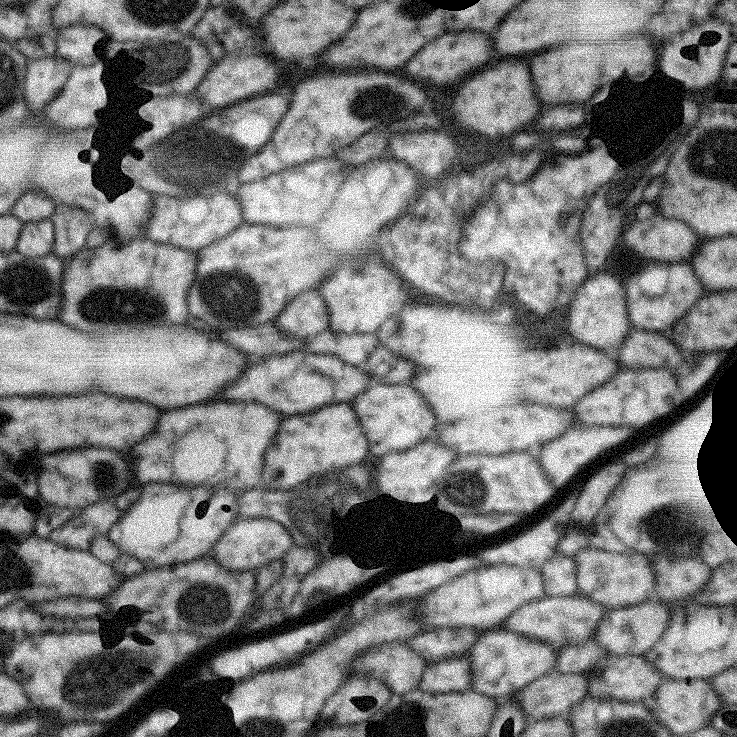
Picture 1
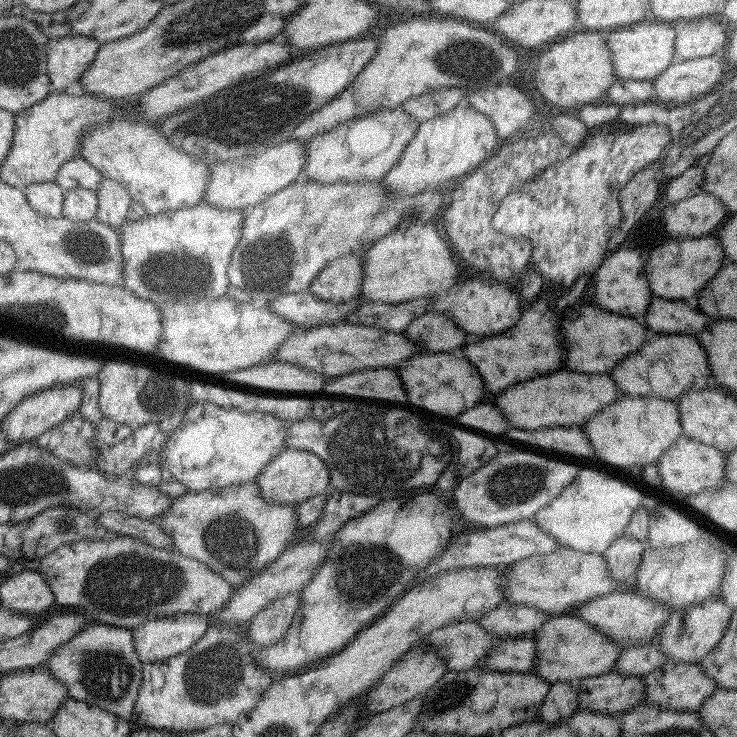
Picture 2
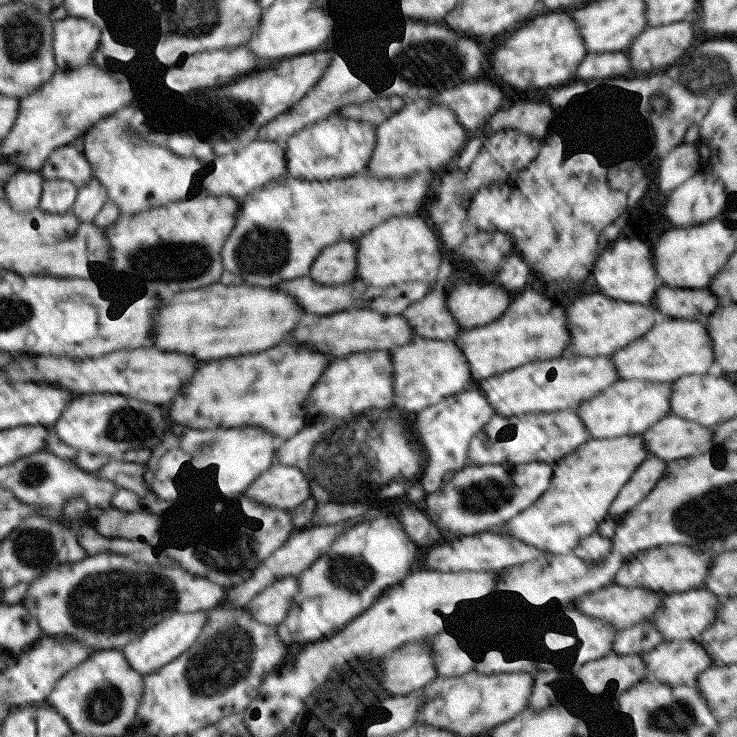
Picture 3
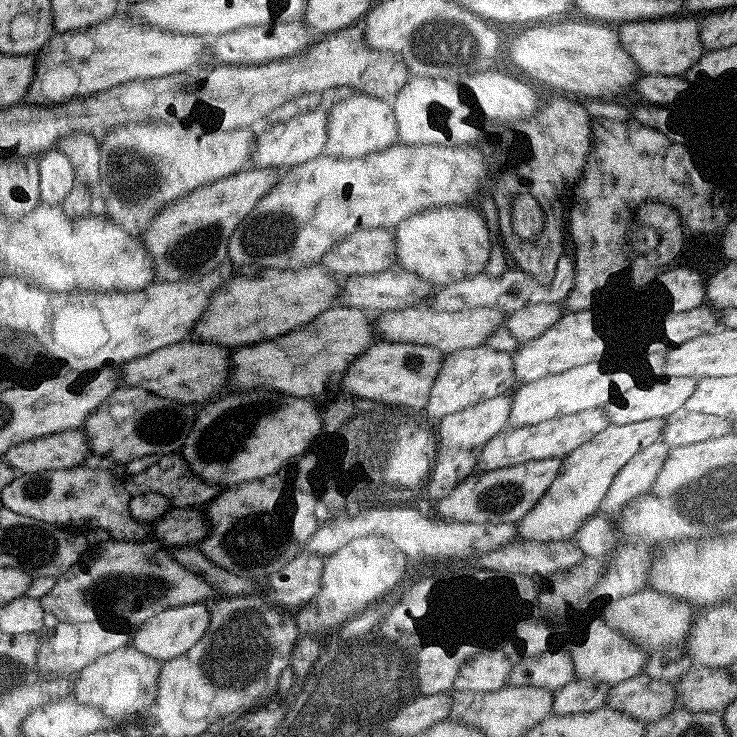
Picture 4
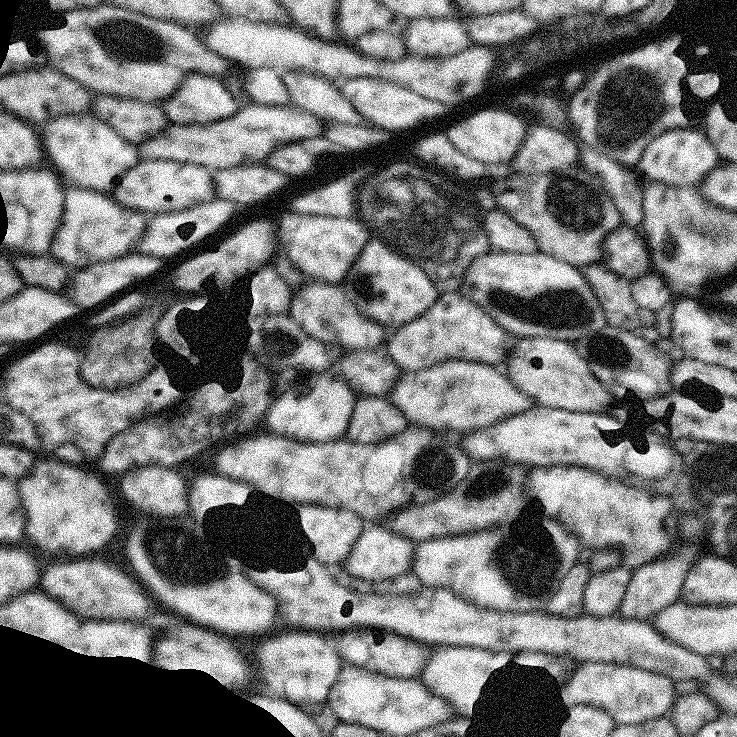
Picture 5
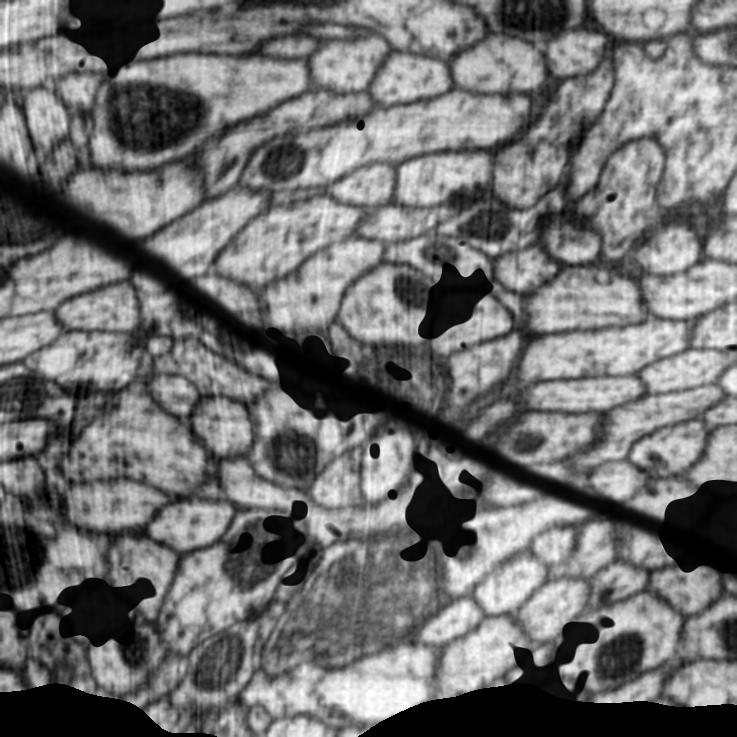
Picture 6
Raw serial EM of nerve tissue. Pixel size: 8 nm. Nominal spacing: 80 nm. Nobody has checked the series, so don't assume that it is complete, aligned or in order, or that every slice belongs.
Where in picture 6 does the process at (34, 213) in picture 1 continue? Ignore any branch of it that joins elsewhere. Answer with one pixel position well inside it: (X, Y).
(78, 91)

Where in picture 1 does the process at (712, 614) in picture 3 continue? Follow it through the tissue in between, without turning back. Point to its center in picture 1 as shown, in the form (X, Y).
(625, 631)

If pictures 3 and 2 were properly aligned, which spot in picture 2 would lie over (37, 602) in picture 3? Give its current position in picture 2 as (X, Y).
(59, 571)

